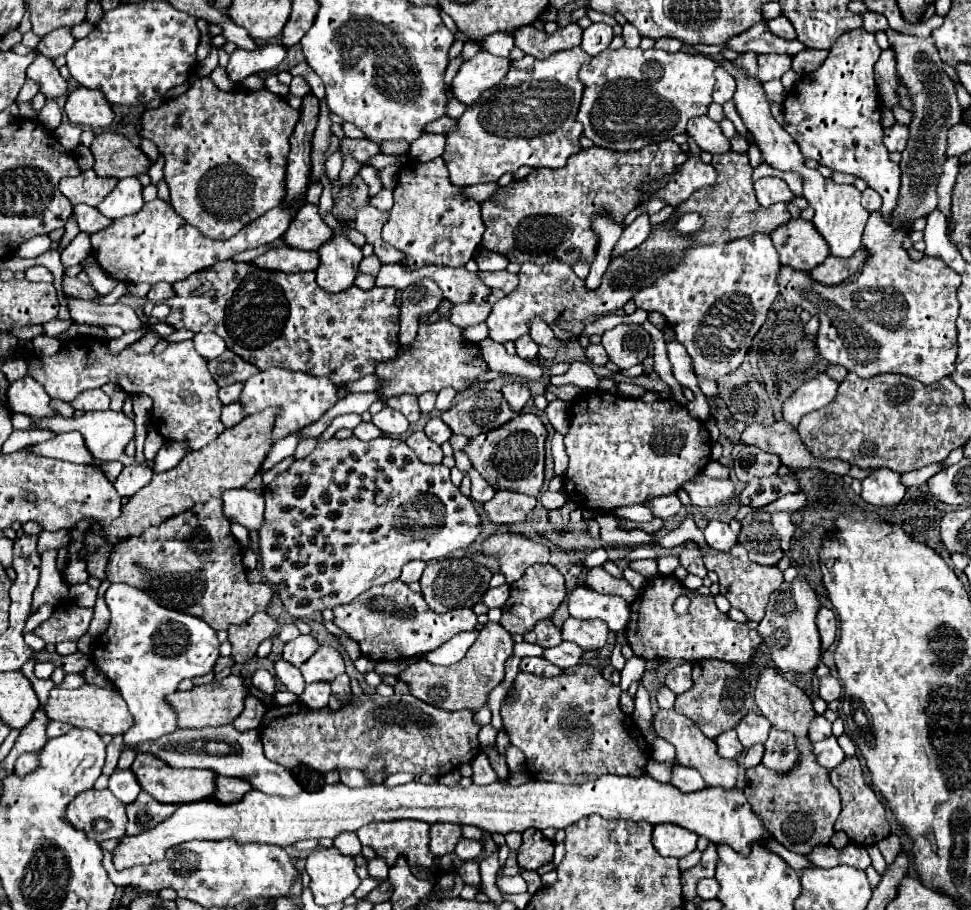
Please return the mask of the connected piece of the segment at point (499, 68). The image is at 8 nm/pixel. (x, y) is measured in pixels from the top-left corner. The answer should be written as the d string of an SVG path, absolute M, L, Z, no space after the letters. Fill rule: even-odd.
M479 50L471 60L463 62L453 78L451 92L461 104L473 104L485 90L503 80L509 70L509 60L493 56L487 50Z

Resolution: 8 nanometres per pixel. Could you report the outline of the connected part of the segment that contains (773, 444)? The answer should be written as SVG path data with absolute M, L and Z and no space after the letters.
M783 420L775 422L773 426L749 424L749 426L743 430L743 434L741 434L741 442L743 442L743 444L755 444L755 446L759 446L761 450L765 450L765 452L769 452L769 454L779 456L779 458L781 458L781 464L787 466L791 472L797 472L797 470L821 470L821 472L829 472L829 474L837 474L837 476L851 476L851 478L855 478L855 480L859 480L859 482L863 482L863 480L871 474L871 470L861 470L861 468L851 466L851 464L847 464L847 462L843 462L843 460L837 460L837 458L825 460L825 458L813 456L813 454L809 452L809 448L801 442L801 436L799 436L797 428L791 426L789 422L783 422Z

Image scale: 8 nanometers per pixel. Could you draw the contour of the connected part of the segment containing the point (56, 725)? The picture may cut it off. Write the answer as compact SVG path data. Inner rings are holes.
M49 722L47 726L47 738L57 738L57 736L63 736L71 730L69 724L63 724L63 722Z

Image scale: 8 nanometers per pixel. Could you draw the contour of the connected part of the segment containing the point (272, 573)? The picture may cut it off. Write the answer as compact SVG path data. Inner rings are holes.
M355 436L347 440L335 440L331 438L329 442L319 444L305 460L295 460L283 474L279 474L271 484L265 486L263 490L265 496L265 524L259 530L259 546L261 546L261 564L263 564L263 576L273 588L279 592L279 598L285 604L285 610L295 616L295 618L305 618L313 612L321 612L325 608L335 608L339 604L349 604L355 596L363 594L365 590L377 586L377 584L387 584L389 580L397 580L401 574L401 568L405 562L411 560L443 560L451 552L461 550L471 546L479 534L481 534L481 518L473 506L473 502L459 492L457 486L453 486L449 478L449 468L443 464L423 464L417 460L413 450L399 438L389 438L389 436L379 436L371 442L361 442Z

